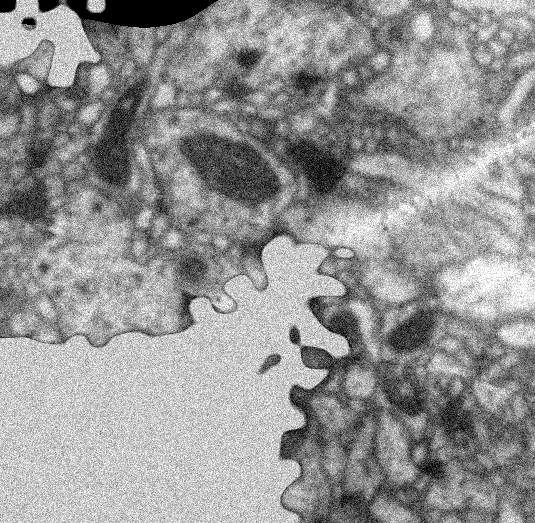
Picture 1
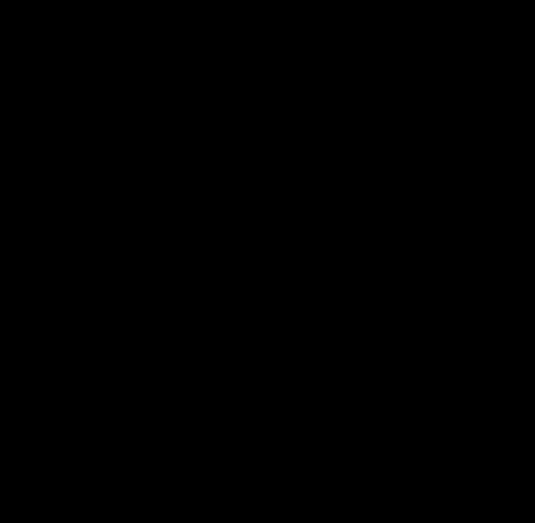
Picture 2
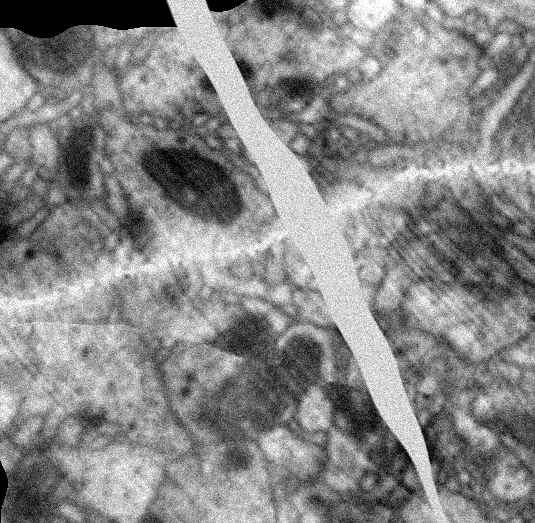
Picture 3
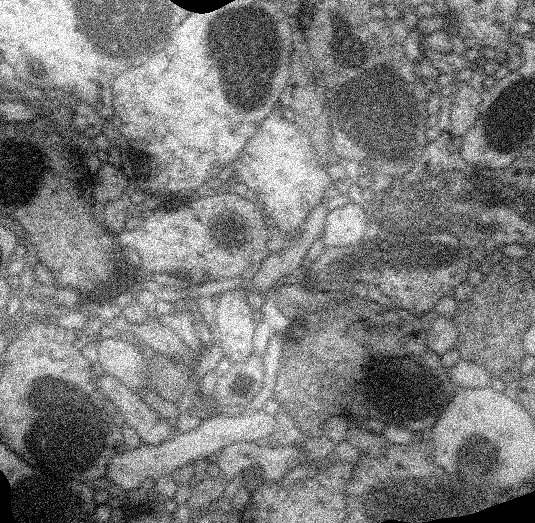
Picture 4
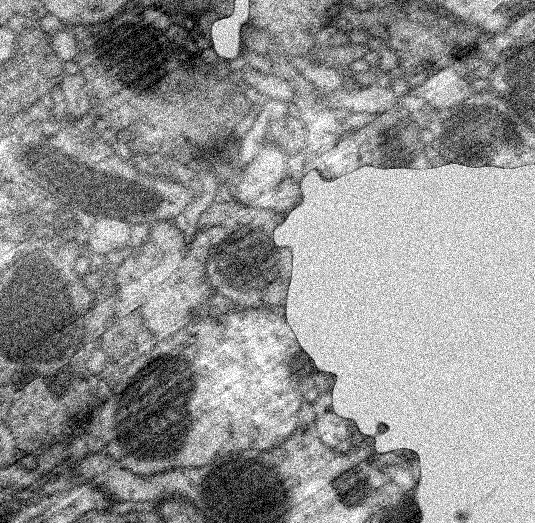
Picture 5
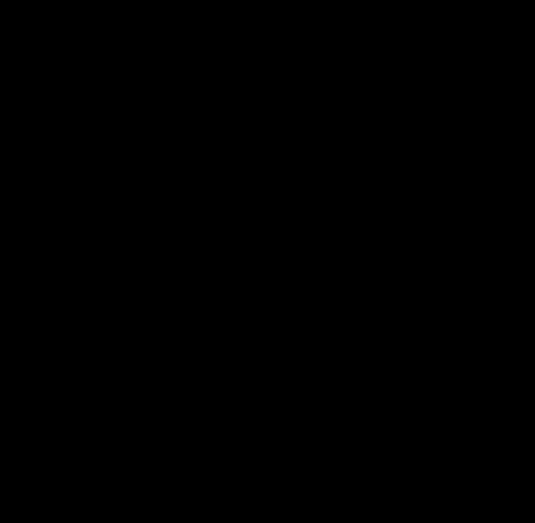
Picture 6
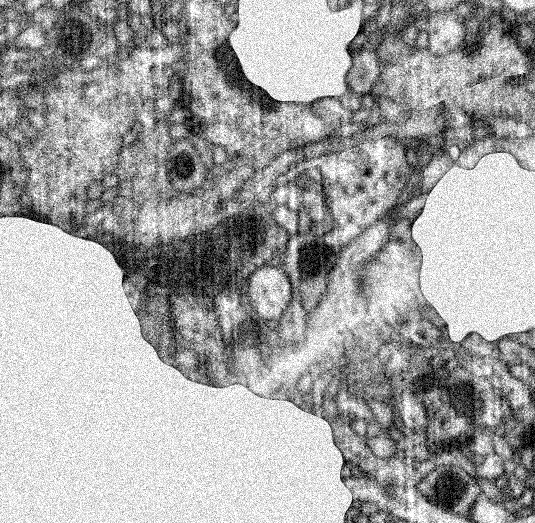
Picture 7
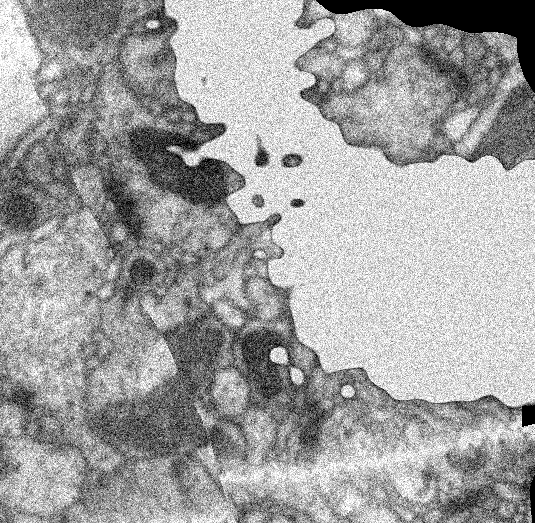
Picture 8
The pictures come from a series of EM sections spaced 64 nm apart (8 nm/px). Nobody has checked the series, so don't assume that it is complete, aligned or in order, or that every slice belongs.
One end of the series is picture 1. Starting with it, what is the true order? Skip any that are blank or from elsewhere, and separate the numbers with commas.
1, 3, 8, 7, 4, 5

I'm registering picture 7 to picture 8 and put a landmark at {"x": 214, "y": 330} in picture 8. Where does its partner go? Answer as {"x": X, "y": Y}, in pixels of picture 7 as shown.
{"x": 272, "y": 229}

